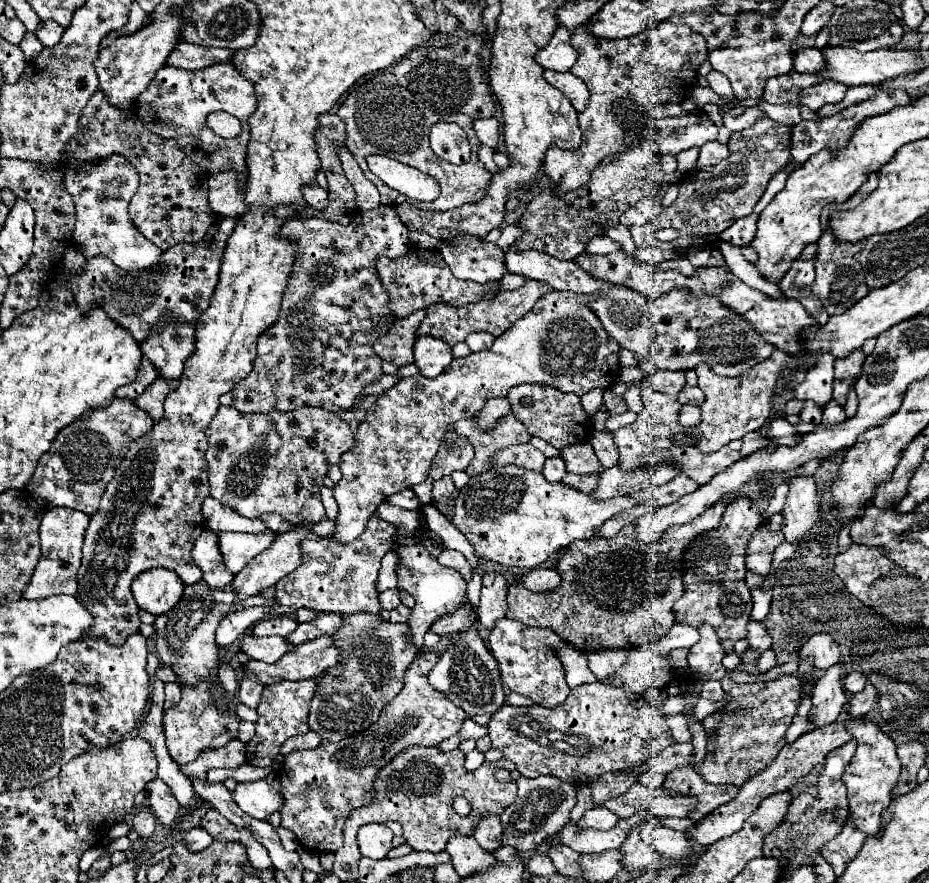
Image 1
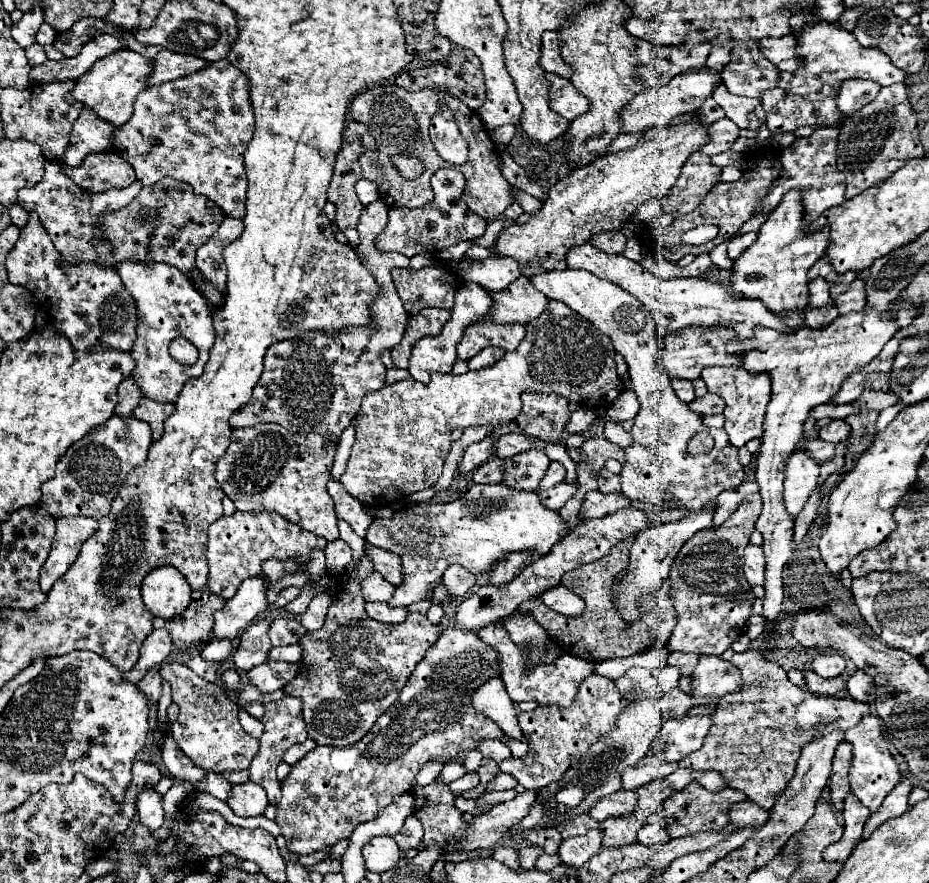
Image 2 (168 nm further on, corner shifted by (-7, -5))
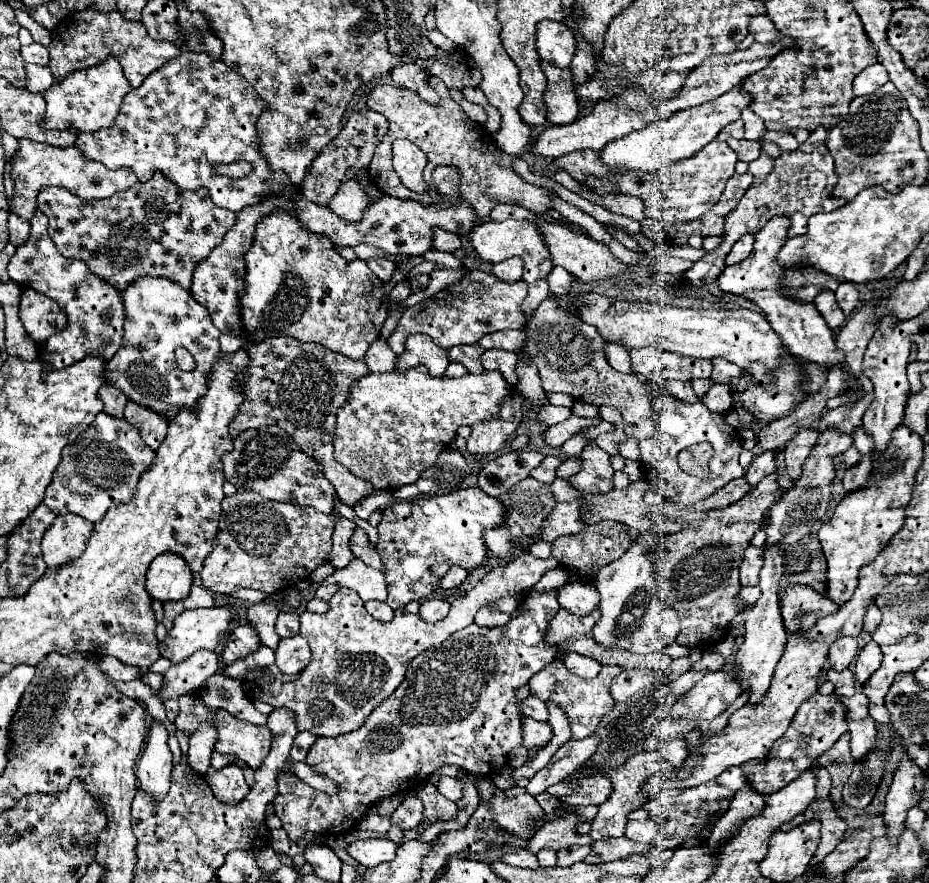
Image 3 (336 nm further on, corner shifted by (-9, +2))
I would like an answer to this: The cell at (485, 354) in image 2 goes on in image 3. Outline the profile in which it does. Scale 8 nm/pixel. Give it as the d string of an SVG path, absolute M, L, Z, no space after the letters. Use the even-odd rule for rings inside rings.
M490 350L490 352L484 352L482 356L482 364L486 370L496 370L504 376L504 380L508 380L512 386L516 386L516 366L518 362L518 356L516 352L504 352L504 350Z

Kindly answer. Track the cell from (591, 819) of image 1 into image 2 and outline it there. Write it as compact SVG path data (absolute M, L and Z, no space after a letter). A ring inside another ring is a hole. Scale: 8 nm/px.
M592 829L590 833L582 835L582 837L570 837L570 839L562 841L558 855L560 855L562 863L572 865L572 867L582 867L592 855L598 853L600 839L602 839L600 829Z

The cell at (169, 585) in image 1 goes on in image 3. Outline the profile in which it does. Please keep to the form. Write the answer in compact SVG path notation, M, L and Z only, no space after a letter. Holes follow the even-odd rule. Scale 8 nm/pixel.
M164 552L156 556L146 572L146 590L152 598L164 600L184 600L190 594L192 570L182 556Z

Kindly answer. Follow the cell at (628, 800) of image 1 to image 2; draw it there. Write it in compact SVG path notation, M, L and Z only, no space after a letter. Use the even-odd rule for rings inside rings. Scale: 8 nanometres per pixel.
M620 789L618 793L612 793L610 797L600 799L592 809L590 817L594 817L598 823L612 817L628 817L638 807L638 793Z

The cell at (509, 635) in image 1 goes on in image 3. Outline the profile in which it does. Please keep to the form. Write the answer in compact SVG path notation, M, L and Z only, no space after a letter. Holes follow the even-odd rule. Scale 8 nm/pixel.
M484 606L476 612L474 616L474 622L478 626L488 626L488 628L494 628L494 626L504 626L506 622L510 620L510 614L506 612L500 612L496 608L490 608L490 606Z

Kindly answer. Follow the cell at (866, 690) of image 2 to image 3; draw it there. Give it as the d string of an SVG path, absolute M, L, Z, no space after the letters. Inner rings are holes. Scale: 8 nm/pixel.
M870 640L860 650L860 654L858 654L856 662L854 662L854 674L864 684L880 668L880 664L882 664L882 650L874 640Z

